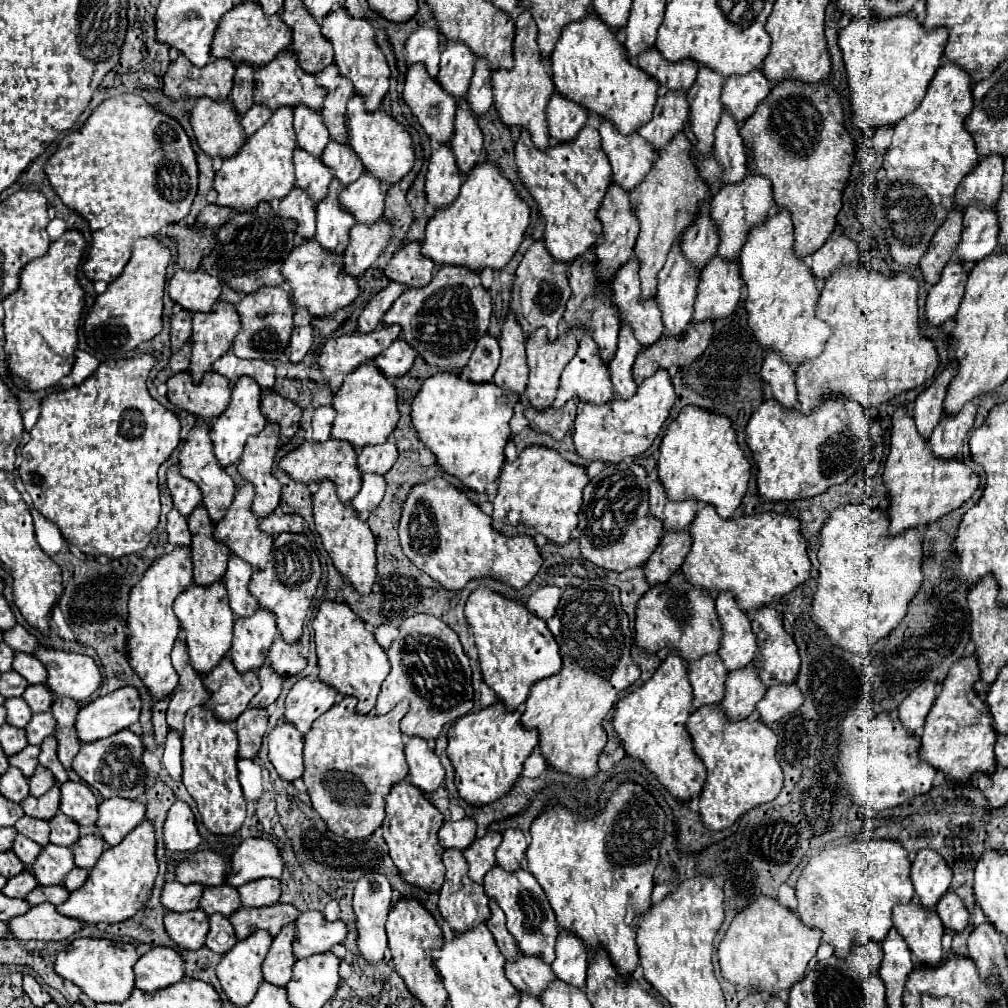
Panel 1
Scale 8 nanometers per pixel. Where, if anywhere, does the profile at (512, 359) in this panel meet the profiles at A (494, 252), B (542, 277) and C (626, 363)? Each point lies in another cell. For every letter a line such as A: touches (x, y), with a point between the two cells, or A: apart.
A: apart
B: touches (517, 320)
C: apart

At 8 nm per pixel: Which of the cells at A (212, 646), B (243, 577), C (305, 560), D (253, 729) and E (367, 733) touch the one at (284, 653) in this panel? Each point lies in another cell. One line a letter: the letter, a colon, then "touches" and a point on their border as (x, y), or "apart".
A: apart
B: apart
C: touches (284, 639)
D: apart
E: apart

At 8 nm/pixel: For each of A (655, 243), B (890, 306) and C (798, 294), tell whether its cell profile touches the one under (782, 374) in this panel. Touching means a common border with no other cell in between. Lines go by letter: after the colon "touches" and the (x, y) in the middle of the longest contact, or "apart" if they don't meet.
A: apart
B: touches (796, 387)
C: touches (782, 355)

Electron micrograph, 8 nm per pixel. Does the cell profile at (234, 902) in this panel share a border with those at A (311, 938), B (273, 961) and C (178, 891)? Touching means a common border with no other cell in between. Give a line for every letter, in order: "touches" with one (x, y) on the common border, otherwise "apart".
A: apart
B: apart
C: touches (201, 895)

